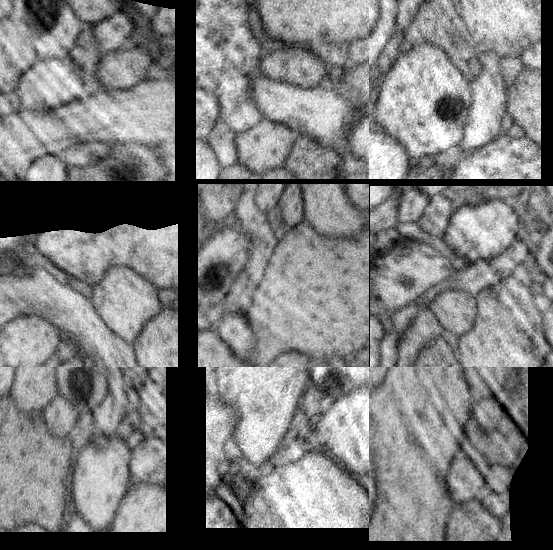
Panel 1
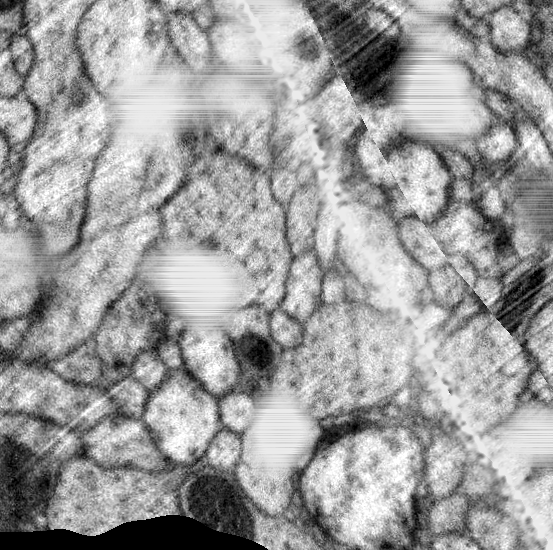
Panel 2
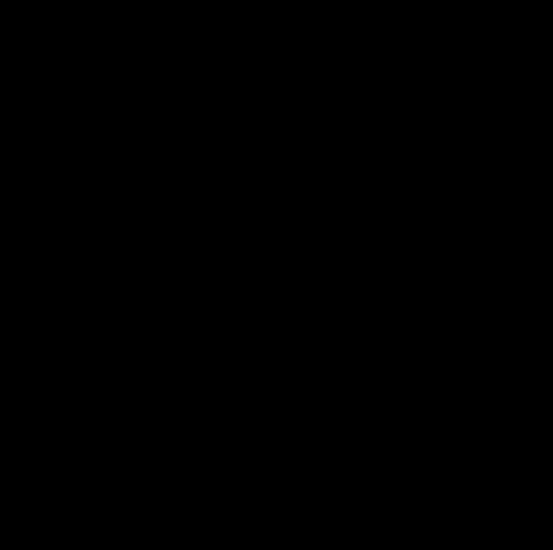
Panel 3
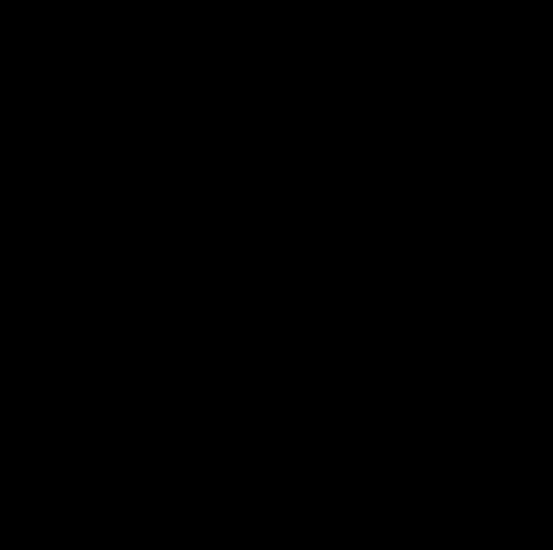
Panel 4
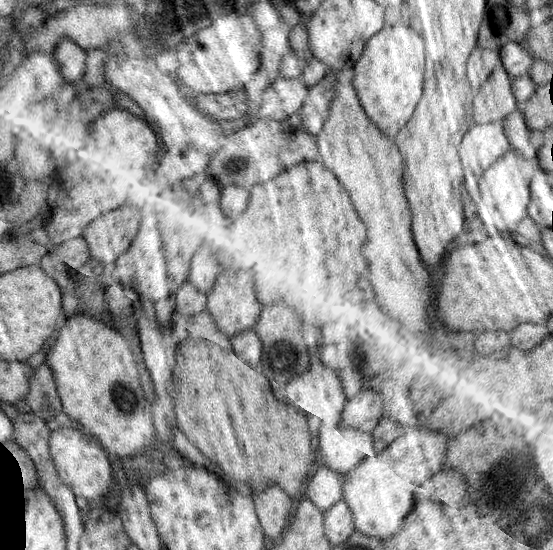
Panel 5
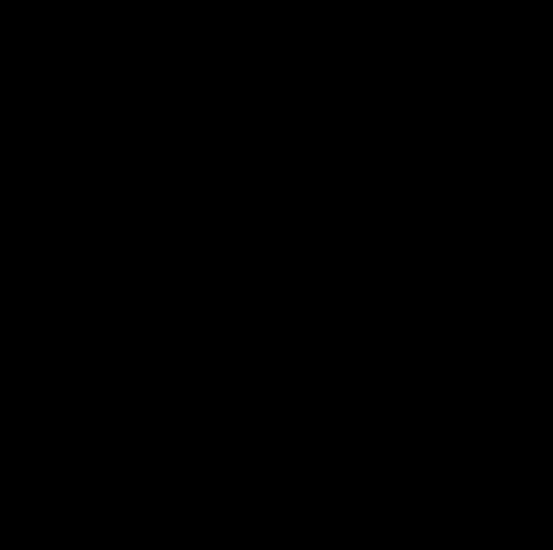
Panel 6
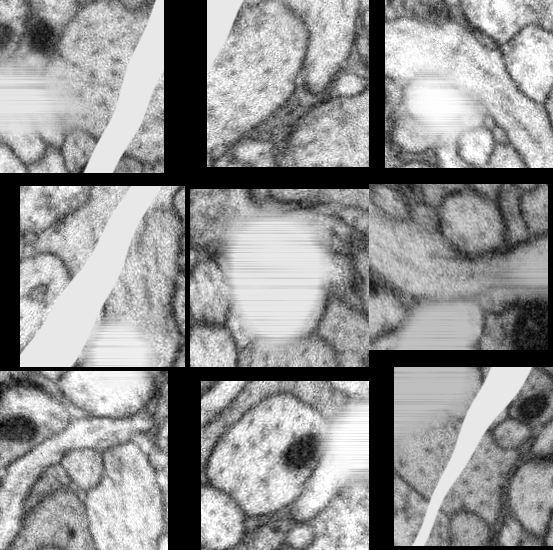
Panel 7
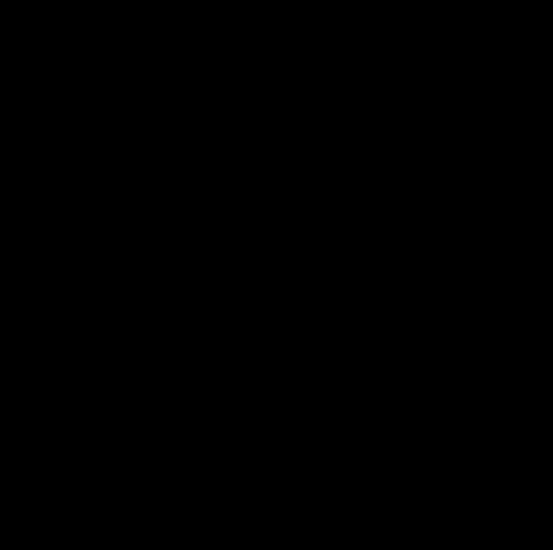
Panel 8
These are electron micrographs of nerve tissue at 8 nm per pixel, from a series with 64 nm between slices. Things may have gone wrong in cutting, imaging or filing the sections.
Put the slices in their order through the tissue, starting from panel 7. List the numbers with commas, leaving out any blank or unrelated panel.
7, 1, 5, 2

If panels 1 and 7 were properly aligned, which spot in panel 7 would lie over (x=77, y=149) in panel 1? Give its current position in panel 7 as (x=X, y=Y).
(x=499, y=299)

